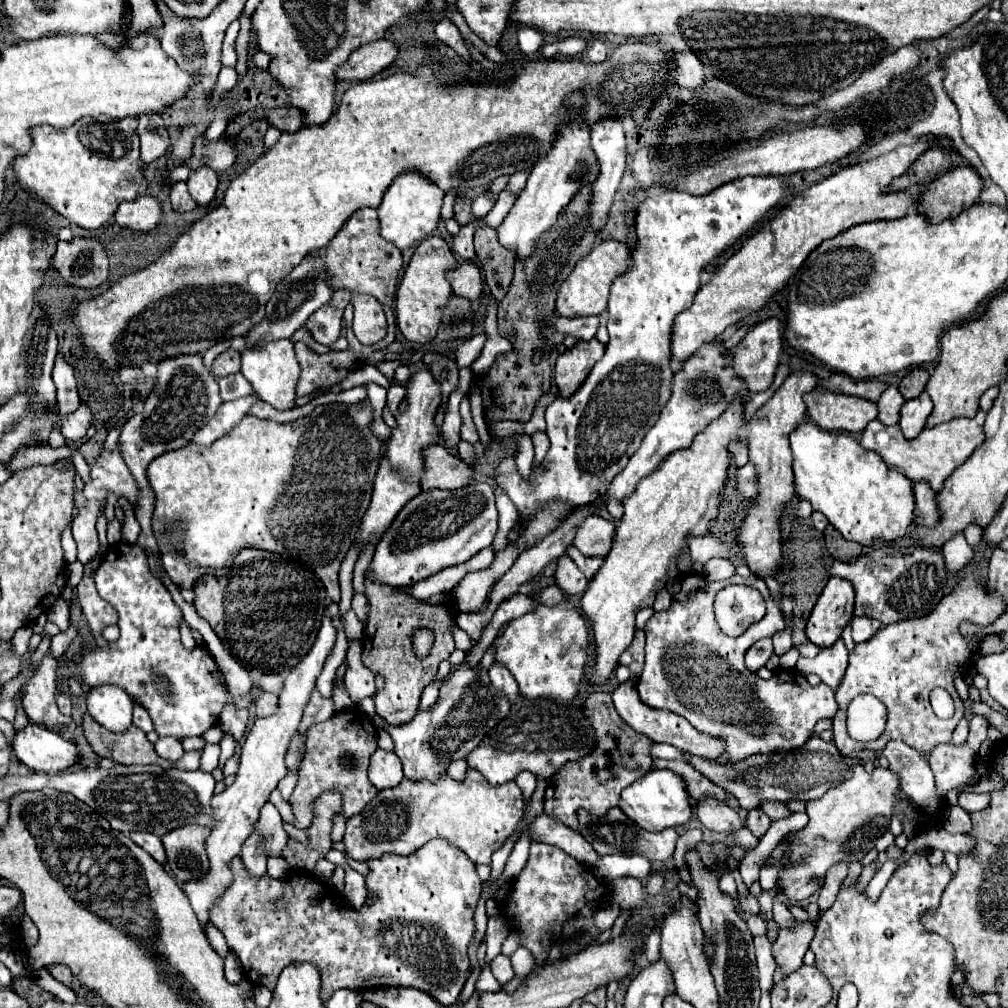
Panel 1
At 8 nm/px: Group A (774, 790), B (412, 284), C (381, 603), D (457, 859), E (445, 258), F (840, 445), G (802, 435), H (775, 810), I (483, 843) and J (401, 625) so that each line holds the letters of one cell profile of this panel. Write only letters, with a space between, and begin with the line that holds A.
A
B E
C J
D
F G
H
I

